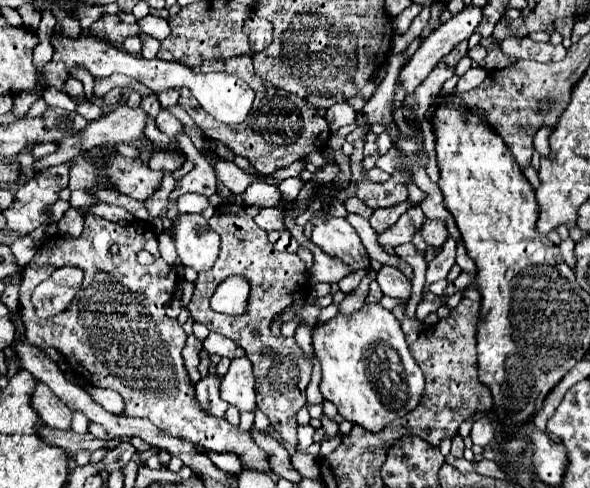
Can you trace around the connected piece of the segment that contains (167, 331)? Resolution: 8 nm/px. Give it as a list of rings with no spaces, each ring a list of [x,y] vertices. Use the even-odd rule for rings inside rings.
[[[88,214],[85,217],[80,238],[56,236],[56,238],[44,240],[44,244],[38,246],[38,252],[34,254],[34,258],[24,266],[22,284],[20,284],[20,314],[26,326],[26,338],[30,344],[38,348],[60,350],[66,356],[72,370],[78,376],[82,376],[82,380],[86,380],[88,384],[116,390],[126,404],[124,416],[146,418],[154,422],[162,432],[188,440],[192,444],[200,444],[206,450],[236,452],[244,466],[256,468],[258,472],[270,472],[268,460],[264,452],[256,448],[254,440],[250,438],[250,432],[240,432],[238,428],[230,426],[226,420],[216,420],[214,416],[204,416],[204,412],[200,412],[200,406],[196,404],[196,396],[194,396],[194,382],[190,380],[182,358],[186,332],[182,330],[178,320],[168,318],[164,312],[168,300],[176,292],[176,282],[178,282],[178,278],[166,280],[170,272],[172,272],[172,266],[168,266],[158,254],[158,240],[152,232],[140,226],[120,226],[102,217]],[[114,244],[118,244],[116,254],[110,252]],[[136,244],[142,244],[142,250],[148,250],[156,256],[156,262],[152,266],[140,266],[136,262],[136,252],[138,252]],[[64,264],[80,264],[80,268],[84,268],[84,284],[80,286],[80,292],[76,292],[74,300],[70,302],[70,306],[62,316],[48,318],[48,320],[40,318],[36,316],[34,308],[30,308],[30,294],[40,282],[44,282],[52,274],[52,270],[58,270]]]

